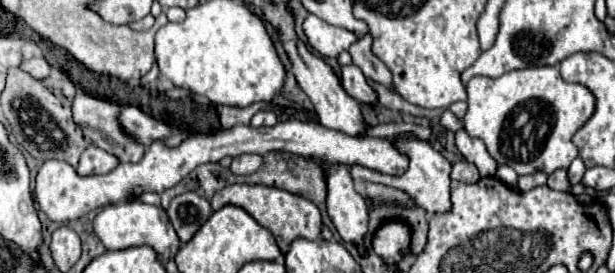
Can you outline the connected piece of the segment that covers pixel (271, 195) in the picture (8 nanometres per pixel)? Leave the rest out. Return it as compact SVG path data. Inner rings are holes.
M232 184L232 186L226 186L226 188L218 190L214 194L214 198L210 200L210 204L212 204L214 210L218 210L226 204L234 204L234 206L240 206L246 212L250 212L260 226L268 228L274 234L282 254L288 254L290 244L296 238L306 238L306 240L318 240L320 238L320 228L322 228L320 210L310 200L306 200L302 196L296 196L296 194L290 194L286 190L280 190L280 188Z

